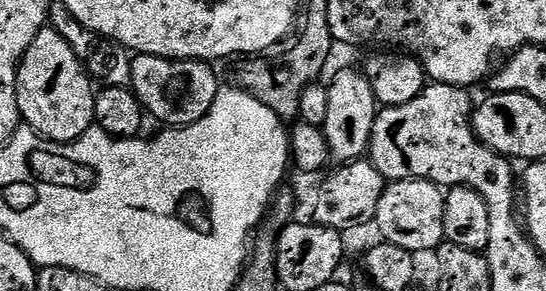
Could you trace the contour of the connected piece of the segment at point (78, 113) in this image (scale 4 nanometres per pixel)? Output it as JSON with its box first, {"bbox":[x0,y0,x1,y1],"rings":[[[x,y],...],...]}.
{"bbox":[16,28,96,141],"rings":[[[52,28],[41,29],[23,55],[18,65],[16,95],[21,120],[50,141],[75,141],[95,124],[96,89],[92,78],[80,63],[76,51],[64,43],[64,35]]]}

